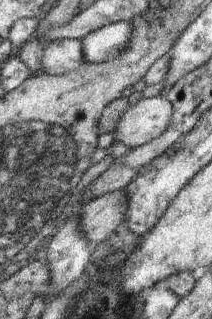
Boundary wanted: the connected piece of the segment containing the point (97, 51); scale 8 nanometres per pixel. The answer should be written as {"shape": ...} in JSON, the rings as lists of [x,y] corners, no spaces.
{"shape":[[[134,21],[116,22],[86,36],[82,41],[88,63],[109,62],[119,58],[130,47],[134,28]]]}

